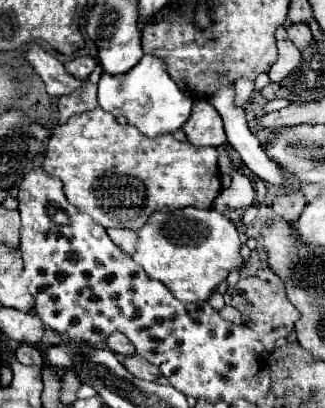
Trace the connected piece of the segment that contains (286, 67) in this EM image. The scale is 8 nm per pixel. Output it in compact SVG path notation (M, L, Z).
M279 26L277 28L277 50L279 50L279 56L275 60L275 64L271 66L269 70L269 78L273 82L281 82L287 74L291 74L297 66L299 66L299 60L301 60L301 54L297 50L297 46L287 38L285 34L285 26Z

